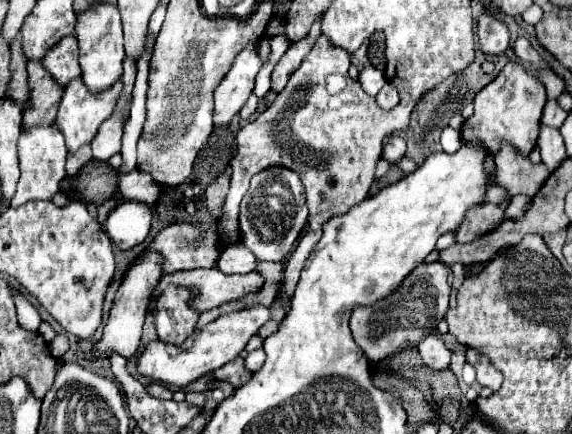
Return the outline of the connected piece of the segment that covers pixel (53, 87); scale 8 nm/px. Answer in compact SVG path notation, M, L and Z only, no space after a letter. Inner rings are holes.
M31 61L27 65L29 85L31 85L31 107L23 111L23 127L45 127L55 121L65 87L59 85L41 65L41 61Z

